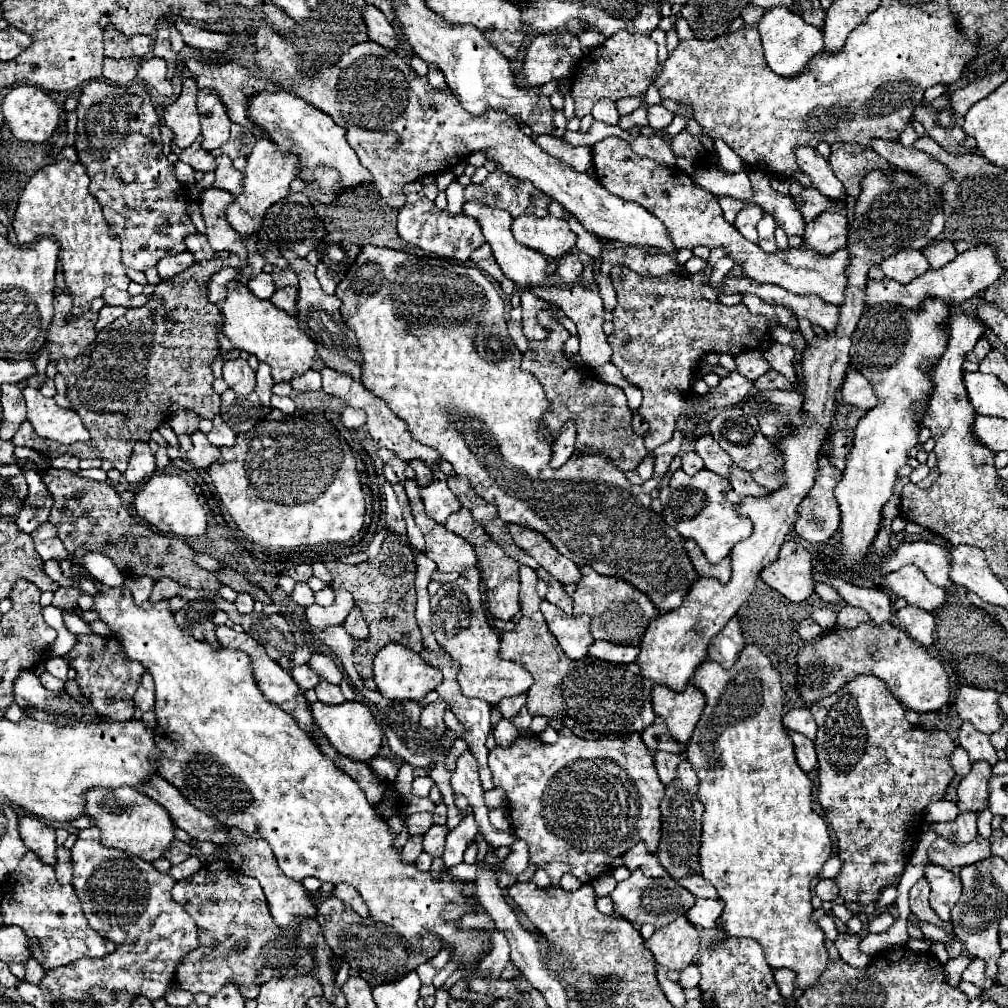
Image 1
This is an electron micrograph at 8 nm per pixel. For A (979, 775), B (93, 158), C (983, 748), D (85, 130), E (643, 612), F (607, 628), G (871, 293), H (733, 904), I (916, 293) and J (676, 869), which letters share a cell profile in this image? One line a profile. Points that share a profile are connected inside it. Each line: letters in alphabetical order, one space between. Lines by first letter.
A
B D
C
E F
G I
H
J

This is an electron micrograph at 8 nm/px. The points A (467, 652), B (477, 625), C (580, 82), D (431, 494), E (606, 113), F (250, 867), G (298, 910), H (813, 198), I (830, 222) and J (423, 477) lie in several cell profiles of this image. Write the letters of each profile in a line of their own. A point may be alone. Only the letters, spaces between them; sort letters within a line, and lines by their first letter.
A B
C
D
E
F G
H
I
J

